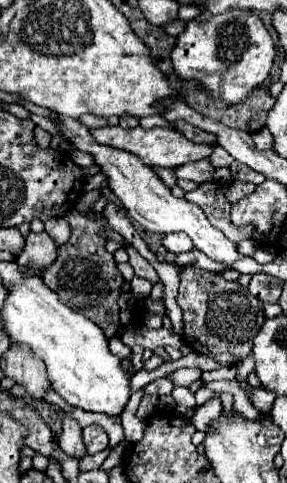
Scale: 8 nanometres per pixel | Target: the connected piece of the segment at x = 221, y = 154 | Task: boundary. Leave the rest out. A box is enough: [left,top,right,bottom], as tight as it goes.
[209,145,234,168]

